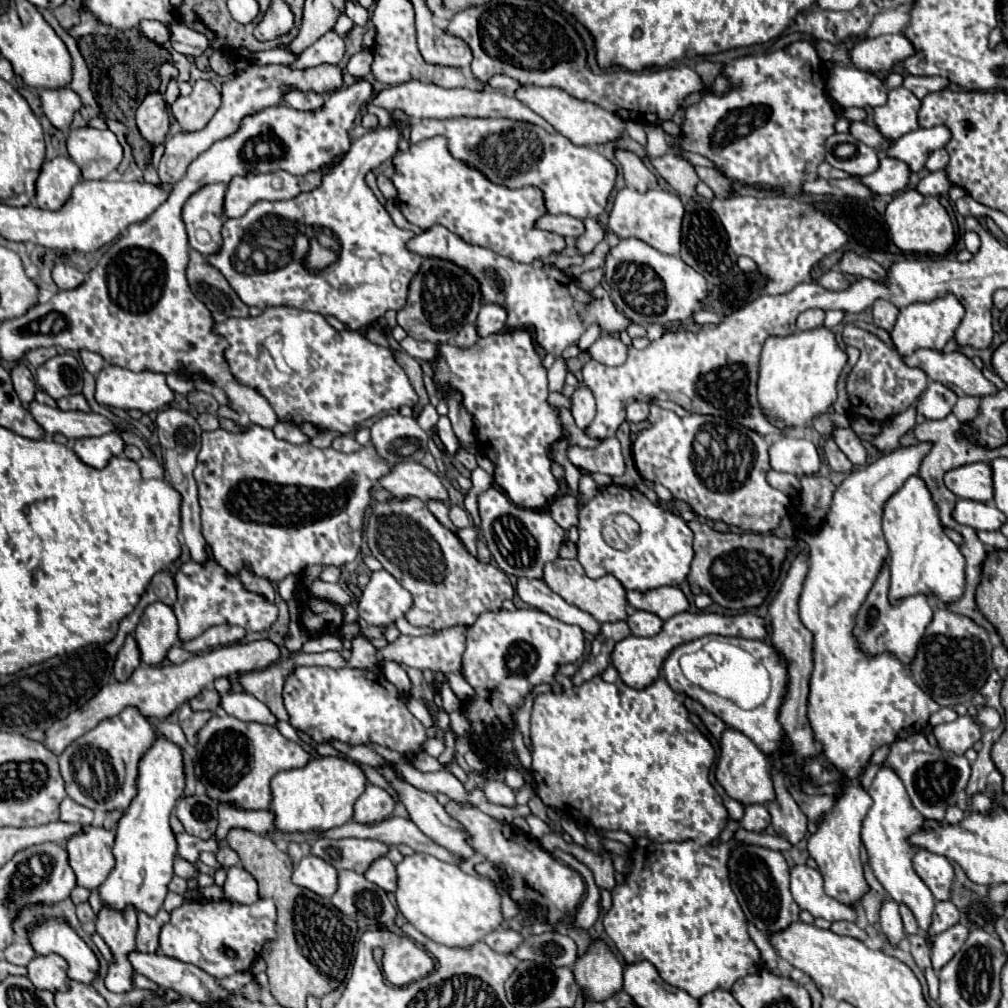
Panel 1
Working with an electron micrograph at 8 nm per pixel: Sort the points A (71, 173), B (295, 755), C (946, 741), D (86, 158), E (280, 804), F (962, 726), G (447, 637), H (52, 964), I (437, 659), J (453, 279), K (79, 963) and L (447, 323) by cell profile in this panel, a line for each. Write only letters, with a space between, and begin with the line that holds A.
A
B
C F
D
E
G I
H
J L
K

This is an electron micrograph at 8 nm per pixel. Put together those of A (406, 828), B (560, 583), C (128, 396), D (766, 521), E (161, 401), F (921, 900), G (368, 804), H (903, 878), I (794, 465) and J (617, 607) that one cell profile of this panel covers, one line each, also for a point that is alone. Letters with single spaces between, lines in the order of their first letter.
A
B J
C E
D
F H
G
I

